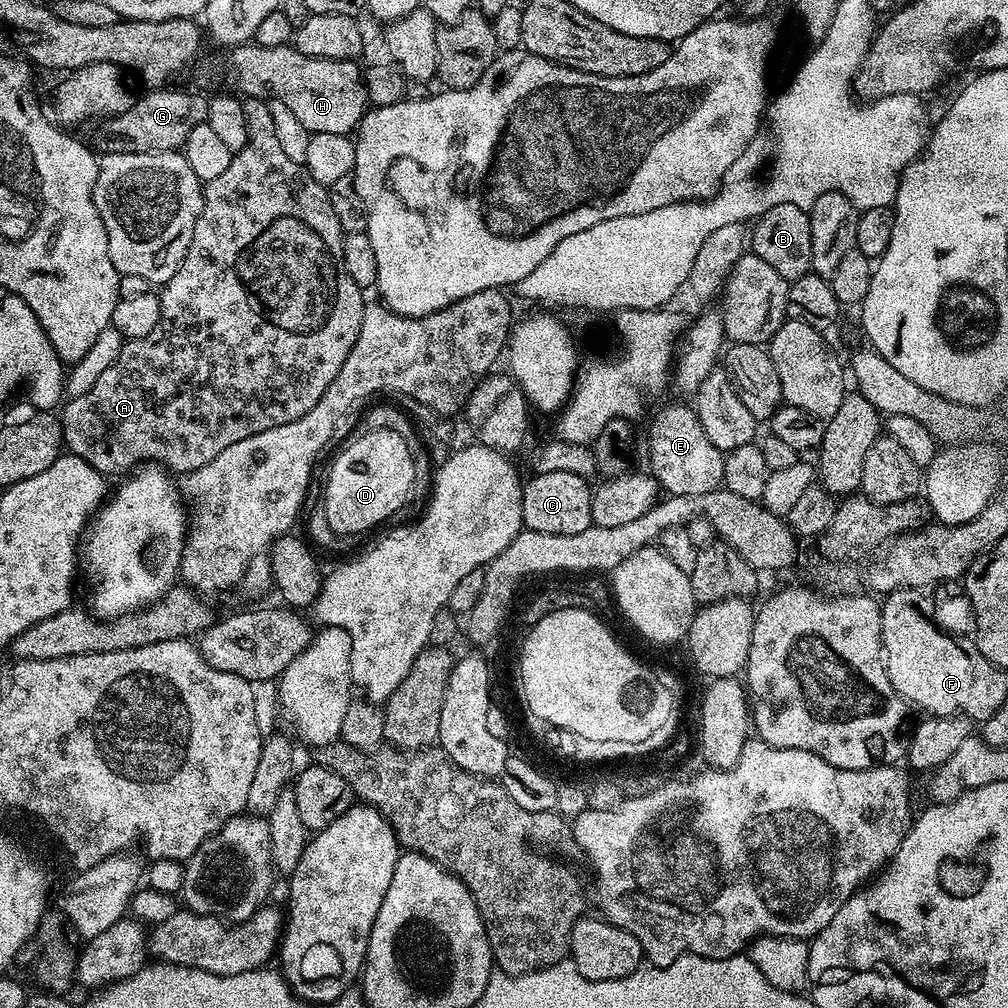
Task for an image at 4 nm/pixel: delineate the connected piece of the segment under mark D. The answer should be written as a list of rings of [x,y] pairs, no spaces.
[[[374,430],[373,432],[360,432],[357,440],[352,440],[336,456],[332,469],[328,472],[328,485],[322,491],[326,504],[327,521],[330,529],[340,536],[356,538],[359,532],[368,532],[371,528],[379,526],[383,520],[391,521],[412,493],[414,482],[414,462],[412,451],[394,434],[394,430]]]

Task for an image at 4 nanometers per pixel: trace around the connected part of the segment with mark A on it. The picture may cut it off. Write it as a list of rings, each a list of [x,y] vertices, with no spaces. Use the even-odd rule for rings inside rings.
[[[259,96],[247,97],[242,112],[246,114],[248,141],[246,146],[242,146],[242,150],[232,153],[230,166],[219,178],[204,184],[204,205],[198,214],[198,222],[194,222],[194,238],[190,238],[190,246],[178,270],[174,270],[172,277],[158,292],[158,326],[154,326],[154,330],[150,330],[146,338],[134,338],[125,342],[114,366],[106,369],[86,394],[71,397],[67,401],[69,404],[63,405],[64,412],[59,413],[60,425],[64,431],[64,448],[71,455],[90,462],[90,466],[102,473],[128,474],[141,466],[159,466],[172,474],[193,472],[198,470],[198,466],[206,466],[206,462],[214,462],[214,458],[218,458],[218,454],[222,454],[226,446],[234,446],[234,442],[242,442],[242,438],[250,438],[254,434],[262,434],[262,430],[274,430],[274,426],[286,426],[286,422],[302,418],[306,410],[314,410],[314,402],[318,402],[318,398],[326,394],[330,382],[338,378],[338,370],[342,370],[346,354],[350,354],[358,339],[366,297],[354,278],[346,274],[346,233],[338,222],[338,214],[334,214],[334,206],[328,197],[329,189],[318,183],[303,164],[294,162],[283,152],[278,134],[274,134],[274,118],[270,115],[267,99]]]

